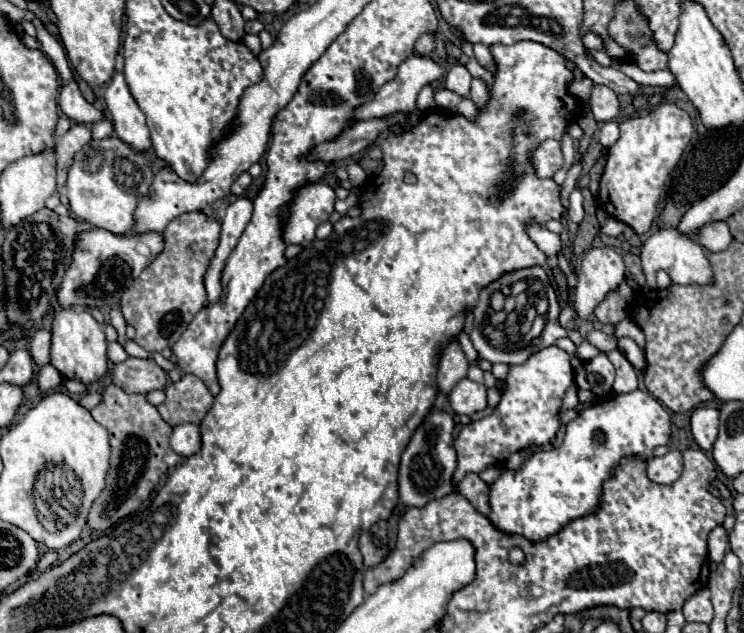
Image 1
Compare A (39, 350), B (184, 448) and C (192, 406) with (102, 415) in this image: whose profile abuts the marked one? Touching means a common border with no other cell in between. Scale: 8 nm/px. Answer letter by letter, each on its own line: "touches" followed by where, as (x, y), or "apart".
A: apart
B: touches (172, 448)
C: touches (162, 418)

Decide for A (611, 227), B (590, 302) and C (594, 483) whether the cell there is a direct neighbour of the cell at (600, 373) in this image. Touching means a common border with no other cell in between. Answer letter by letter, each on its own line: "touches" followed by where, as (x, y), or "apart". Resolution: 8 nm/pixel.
A: apart
B: apart
C: touches (606, 397)

